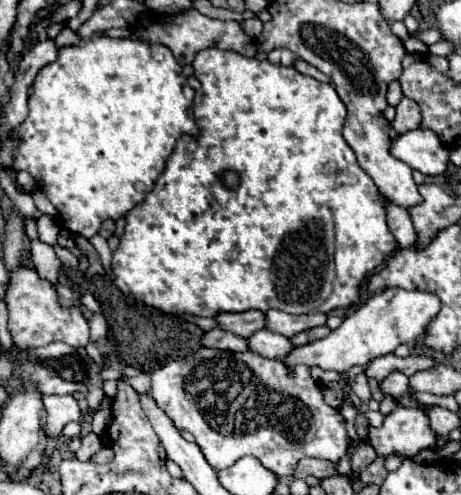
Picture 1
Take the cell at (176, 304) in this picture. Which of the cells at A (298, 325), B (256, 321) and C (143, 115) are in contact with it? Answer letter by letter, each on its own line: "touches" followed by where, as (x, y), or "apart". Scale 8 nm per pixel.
A: touches (295, 313)
B: touches (239, 312)
C: touches (171, 153)

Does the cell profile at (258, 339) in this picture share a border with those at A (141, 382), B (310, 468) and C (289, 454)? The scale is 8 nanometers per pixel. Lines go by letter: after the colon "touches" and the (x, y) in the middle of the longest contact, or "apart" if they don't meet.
A: apart
B: apart
C: touches (265, 355)

